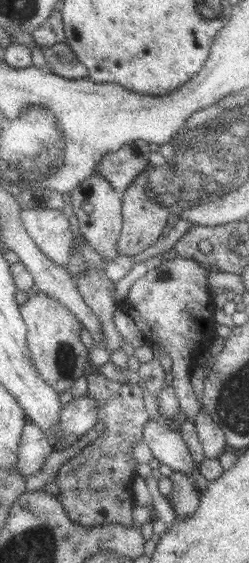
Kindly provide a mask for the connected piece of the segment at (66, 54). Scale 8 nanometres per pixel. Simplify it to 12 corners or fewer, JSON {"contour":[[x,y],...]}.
{"contour":[[66,42],[43,48],[47,69],[67,79],[88,69]]}

